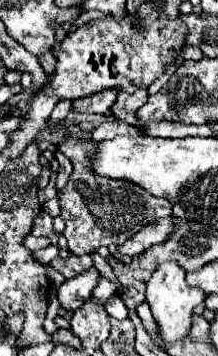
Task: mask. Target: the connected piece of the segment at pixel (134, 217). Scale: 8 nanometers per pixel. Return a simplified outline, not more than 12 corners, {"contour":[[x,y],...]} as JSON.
{"contour":[[67,139],[57,193],[73,255],[123,245],[171,203],[87,171],[99,143]]}

